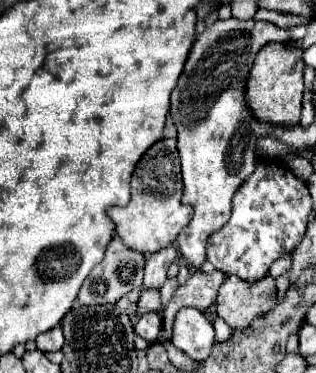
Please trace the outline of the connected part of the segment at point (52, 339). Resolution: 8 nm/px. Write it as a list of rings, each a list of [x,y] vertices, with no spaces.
[[[57,325],[55,329],[49,329],[49,331],[41,333],[41,335],[37,335],[35,341],[37,341],[37,349],[43,351],[43,353],[47,353],[47,351],[59,351],[63,347],[63,331]]]

